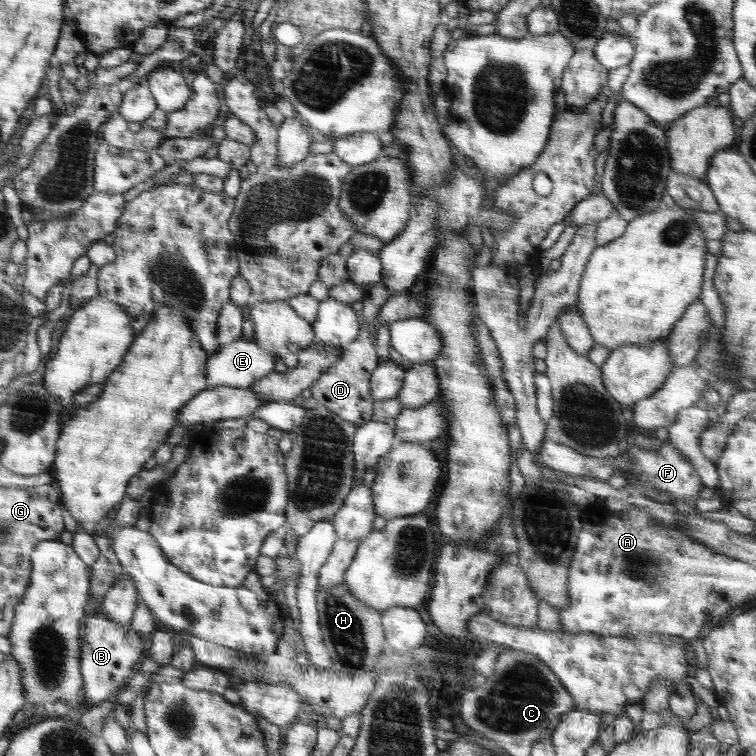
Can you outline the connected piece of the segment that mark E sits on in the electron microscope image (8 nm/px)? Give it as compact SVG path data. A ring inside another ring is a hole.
M240 335L230 344L221 346L216 354L210 355L206 360L206 379L208 379L206 388L212 389L220 386L250 387L253 382L257 382L274 371L278 358L279 356L274 351L258 347L254 337L246 338L246 336Z

